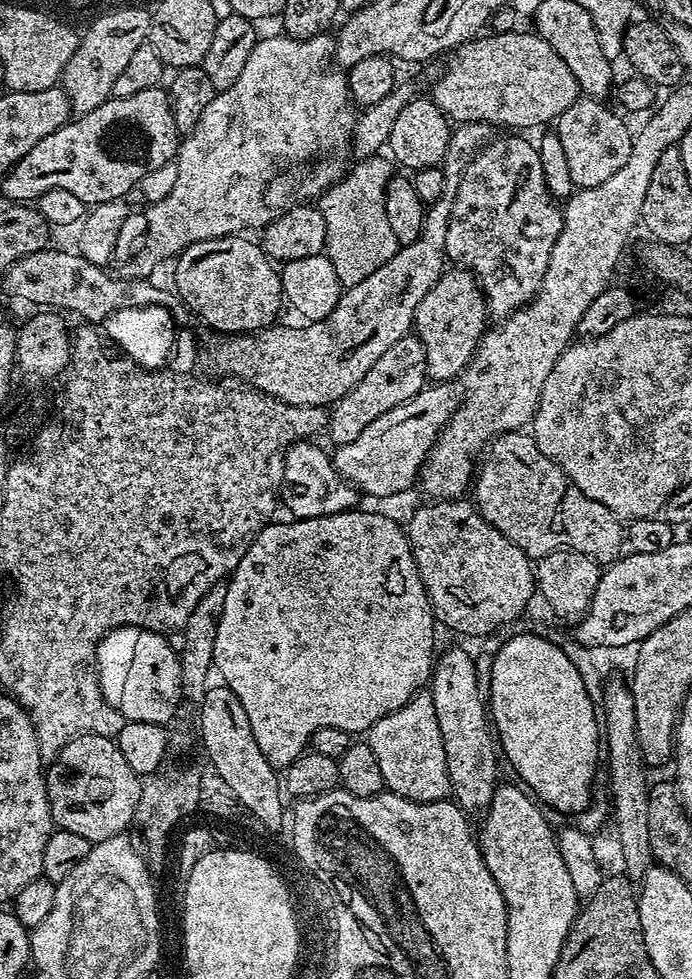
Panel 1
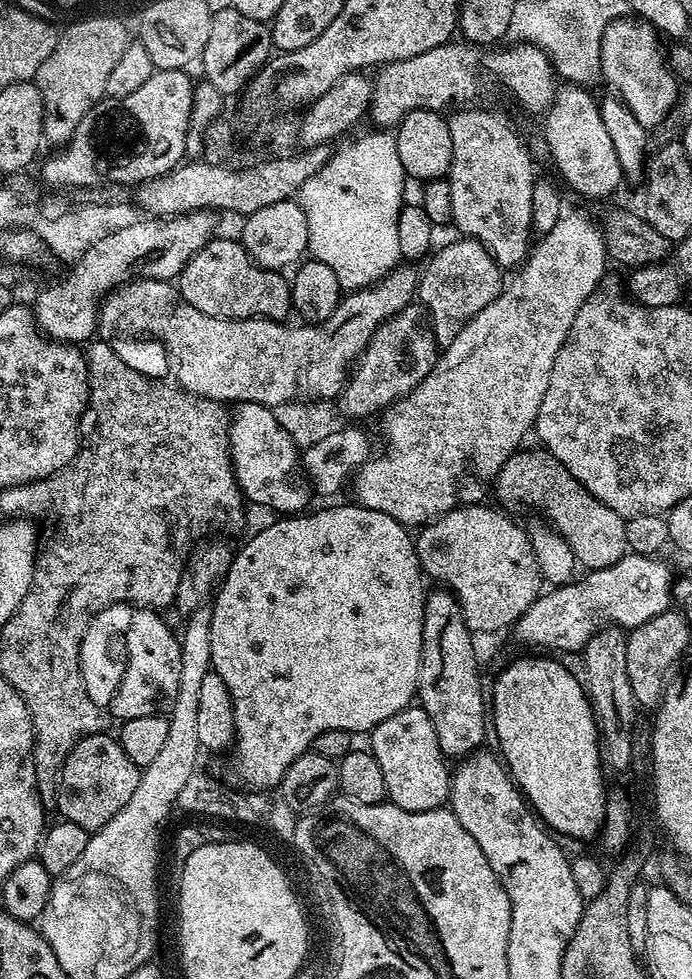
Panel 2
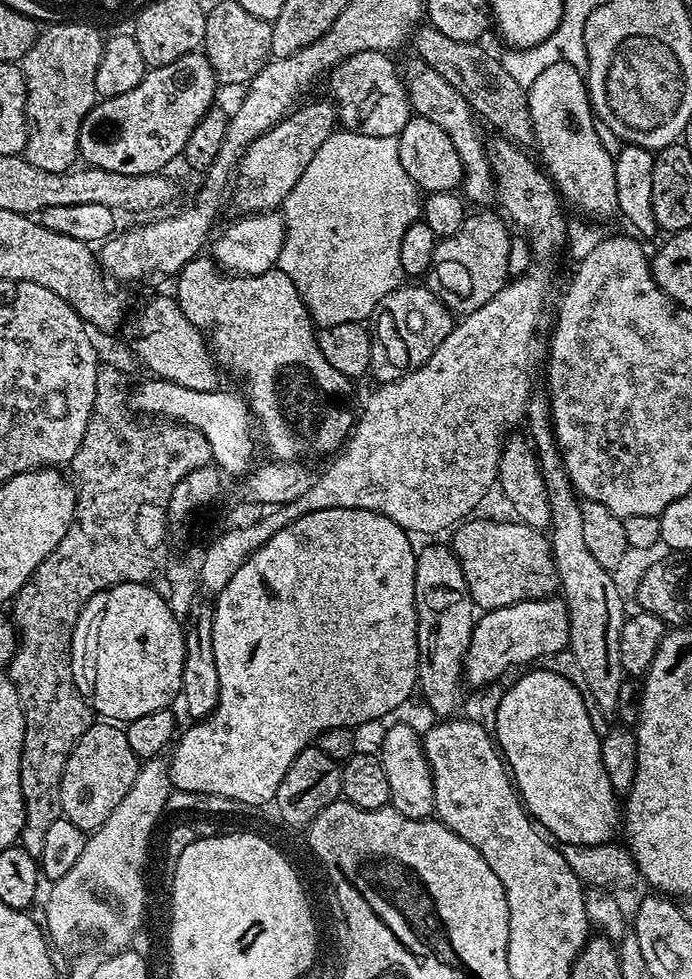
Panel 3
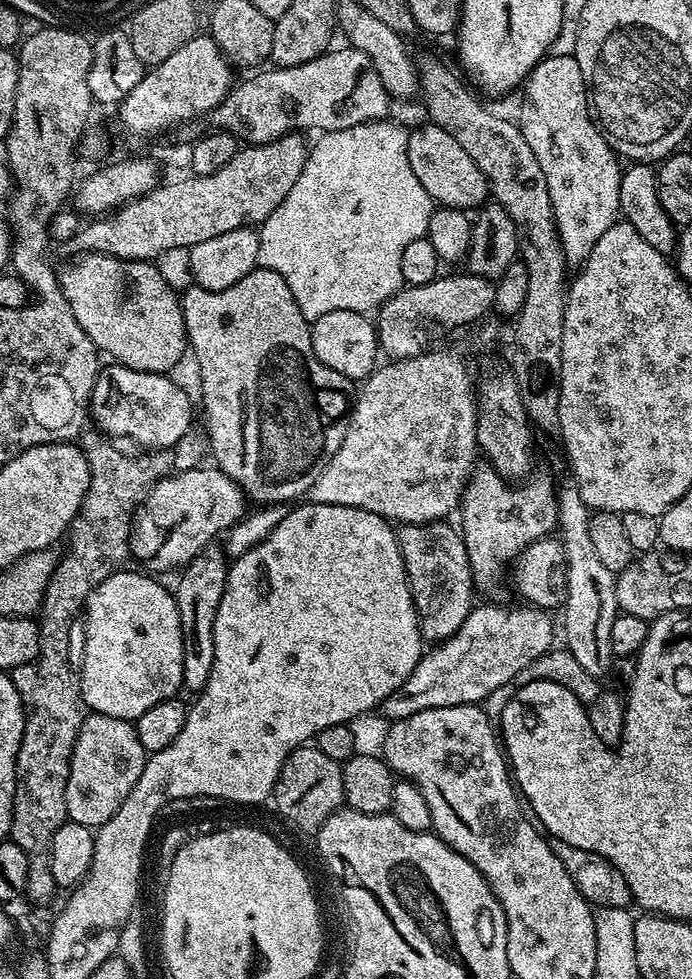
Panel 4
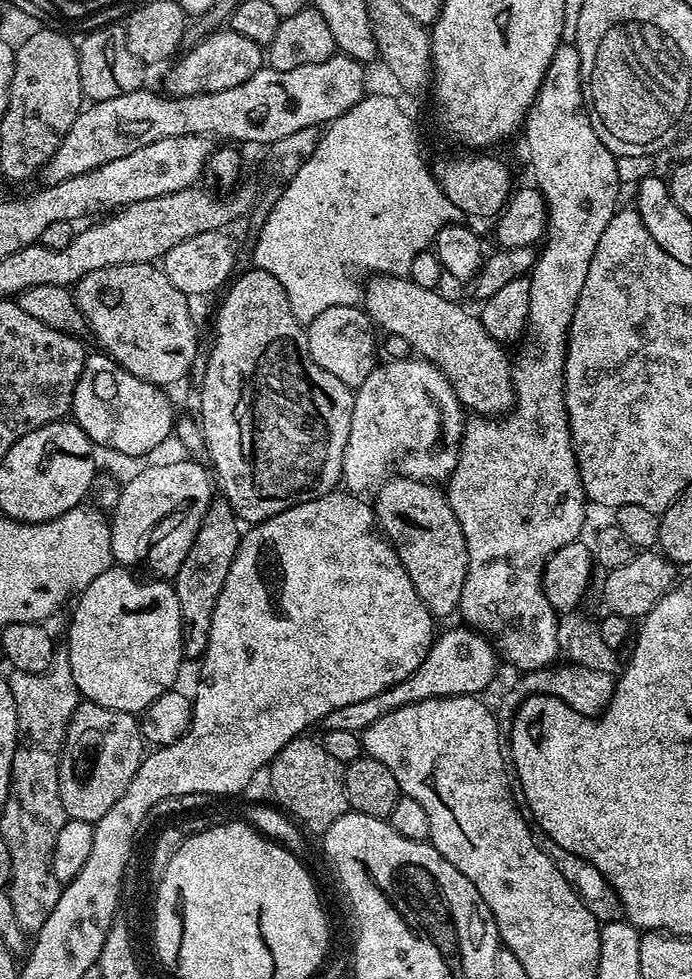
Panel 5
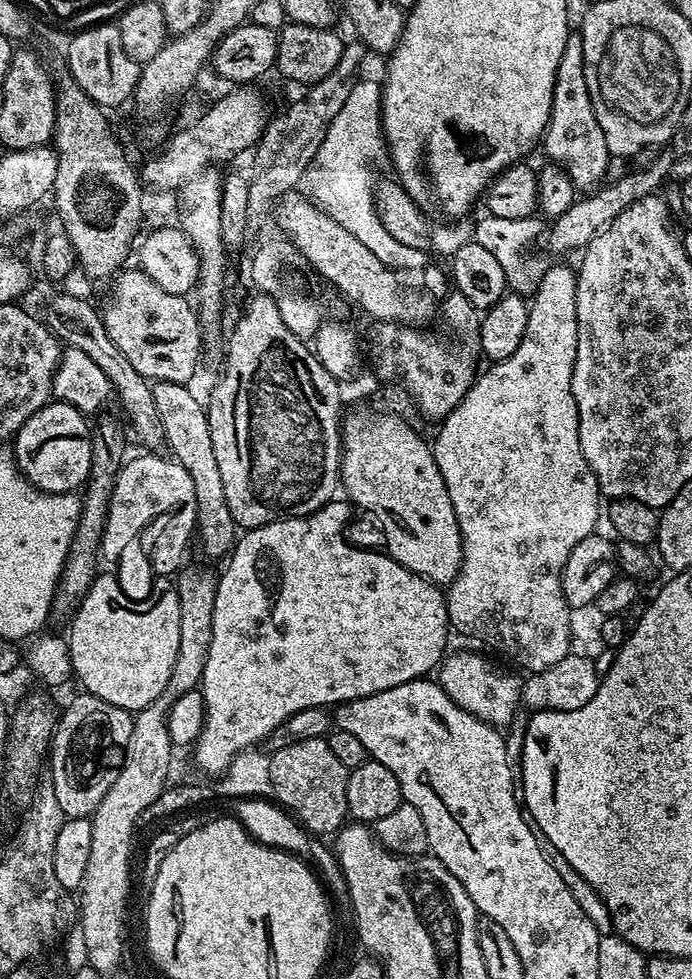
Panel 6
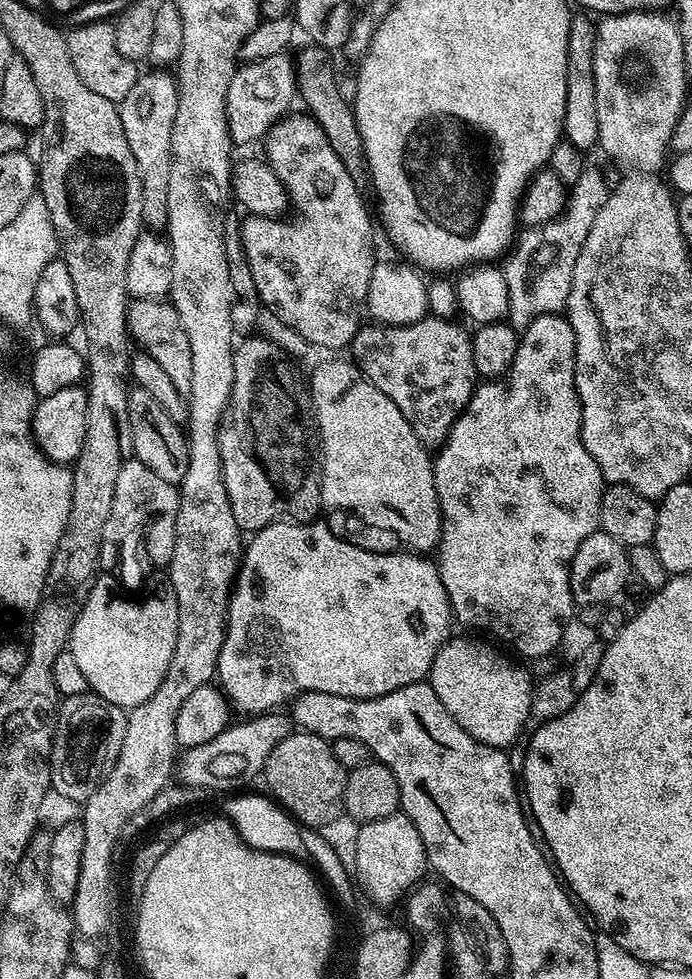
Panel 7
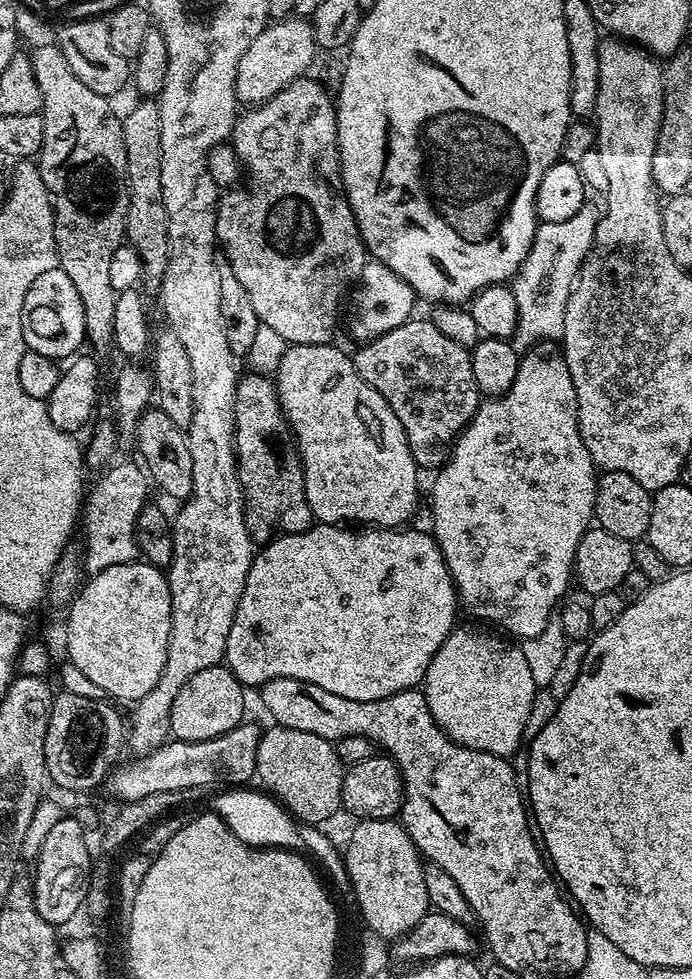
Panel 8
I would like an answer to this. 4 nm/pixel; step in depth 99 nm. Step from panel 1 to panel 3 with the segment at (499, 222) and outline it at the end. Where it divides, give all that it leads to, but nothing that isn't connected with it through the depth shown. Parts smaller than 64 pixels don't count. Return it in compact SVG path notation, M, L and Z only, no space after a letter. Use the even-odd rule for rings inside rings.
M409 55L408 65L403 65L402 75L404 84L408 88L408 101L412 104L412 111L422 118L430 118L437 126L442 126L446 134L450 134L450 142L454 142L454 150L458 150L458 158L462 158L462 192L469 201L480 206L494 184L492 162L488 158L486 136L480 133L481 121L467 104L466 98L442 78L440 74L426 64L419 56Z

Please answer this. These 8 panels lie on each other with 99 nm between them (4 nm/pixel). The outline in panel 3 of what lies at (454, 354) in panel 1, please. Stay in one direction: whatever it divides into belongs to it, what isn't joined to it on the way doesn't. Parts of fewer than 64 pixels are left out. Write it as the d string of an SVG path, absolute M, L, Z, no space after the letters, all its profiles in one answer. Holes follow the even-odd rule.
M476 210L473 216L472 213L465 215L459 230L437 243L434 262L426 277L427 287L453 314L467 314L486 306L486 302L490 302L490 298L494 298L510 279L508 263L513 233L499 215L480 211L484 210Z

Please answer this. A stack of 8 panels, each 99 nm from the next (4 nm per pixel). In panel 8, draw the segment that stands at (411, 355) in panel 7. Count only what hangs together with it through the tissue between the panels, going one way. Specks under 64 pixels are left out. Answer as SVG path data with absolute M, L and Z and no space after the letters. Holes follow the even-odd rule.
M428 318L407 320L402 326L361 343L357 348L360 349L354 352L354 359L358 374L362 374L365 382L386 398L390 410L398 414L398 422L402 422L402 430L406 430L410 454L414 454L417 465L421 469L439 469L448 461L450 445L467 428L482 403L480 387L474 382L471 351L446 338L446 334L442 334L442 330L438 330Z

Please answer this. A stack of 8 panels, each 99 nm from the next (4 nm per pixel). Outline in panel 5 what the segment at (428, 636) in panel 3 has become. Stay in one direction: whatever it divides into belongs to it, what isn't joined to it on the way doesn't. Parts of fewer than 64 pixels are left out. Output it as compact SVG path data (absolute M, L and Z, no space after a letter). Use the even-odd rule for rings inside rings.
M396 474L380 485L375 496L377 525L398 554L406 574L410 574L418 598L422 598L433 618L448 616L451 612L453 615L460 607L462 582L466 582L468 551L462 526L458 526L458 518L454 518L454 510L450 510L445 489L427 480L412 480Z

